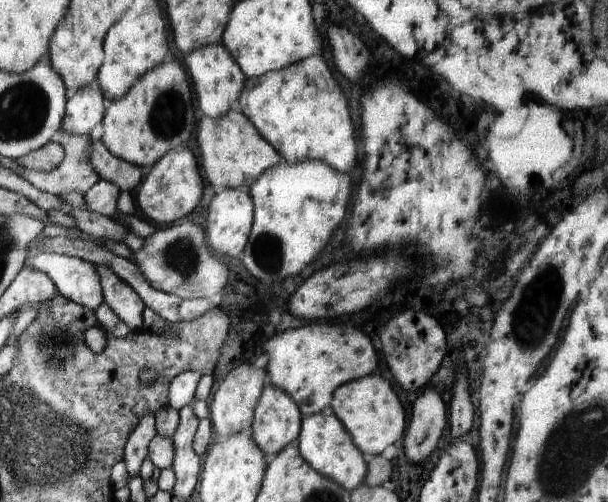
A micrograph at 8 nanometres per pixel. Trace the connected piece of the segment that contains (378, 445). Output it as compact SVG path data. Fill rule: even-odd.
M375 373L361 377L357 381L349 381L349 385L337 387L329 412L335 414L345 426L353 443L362 454L383 453L385 447L393 445L405 431L405 413L395 391L383 377L377 377Z

